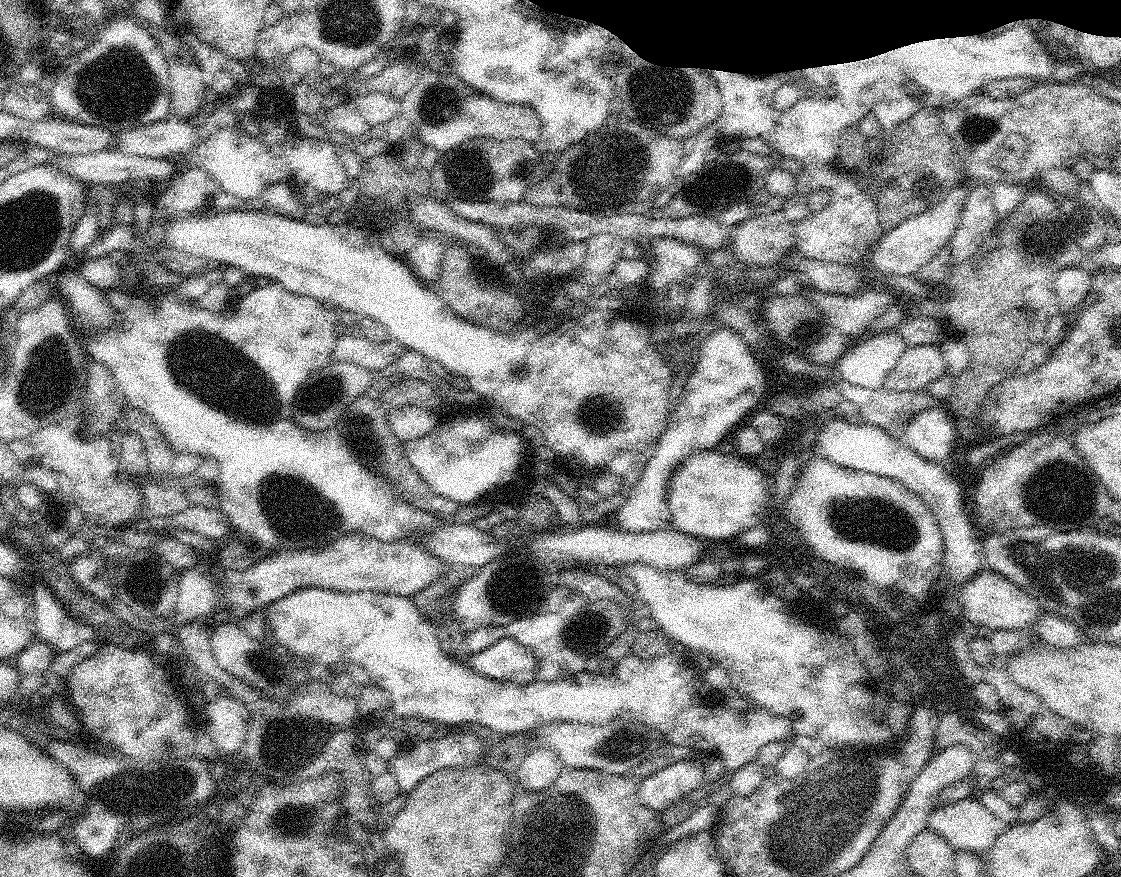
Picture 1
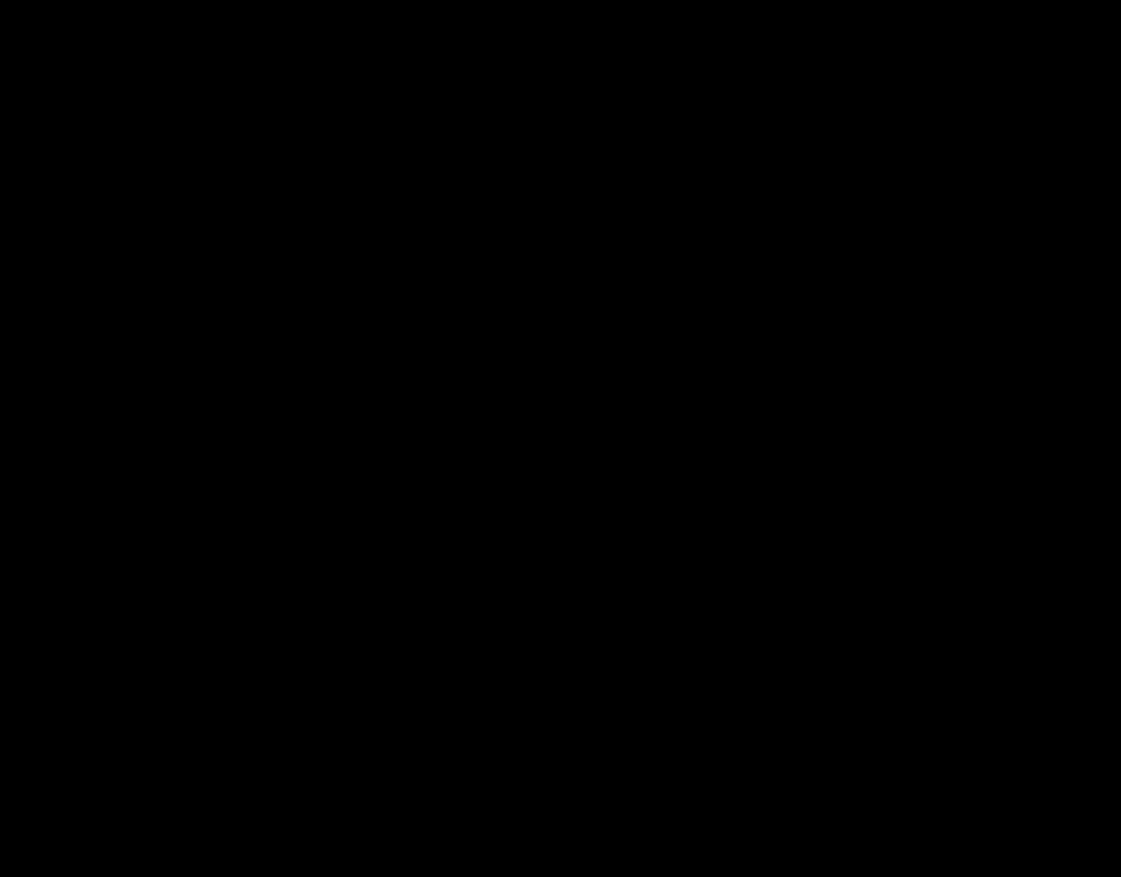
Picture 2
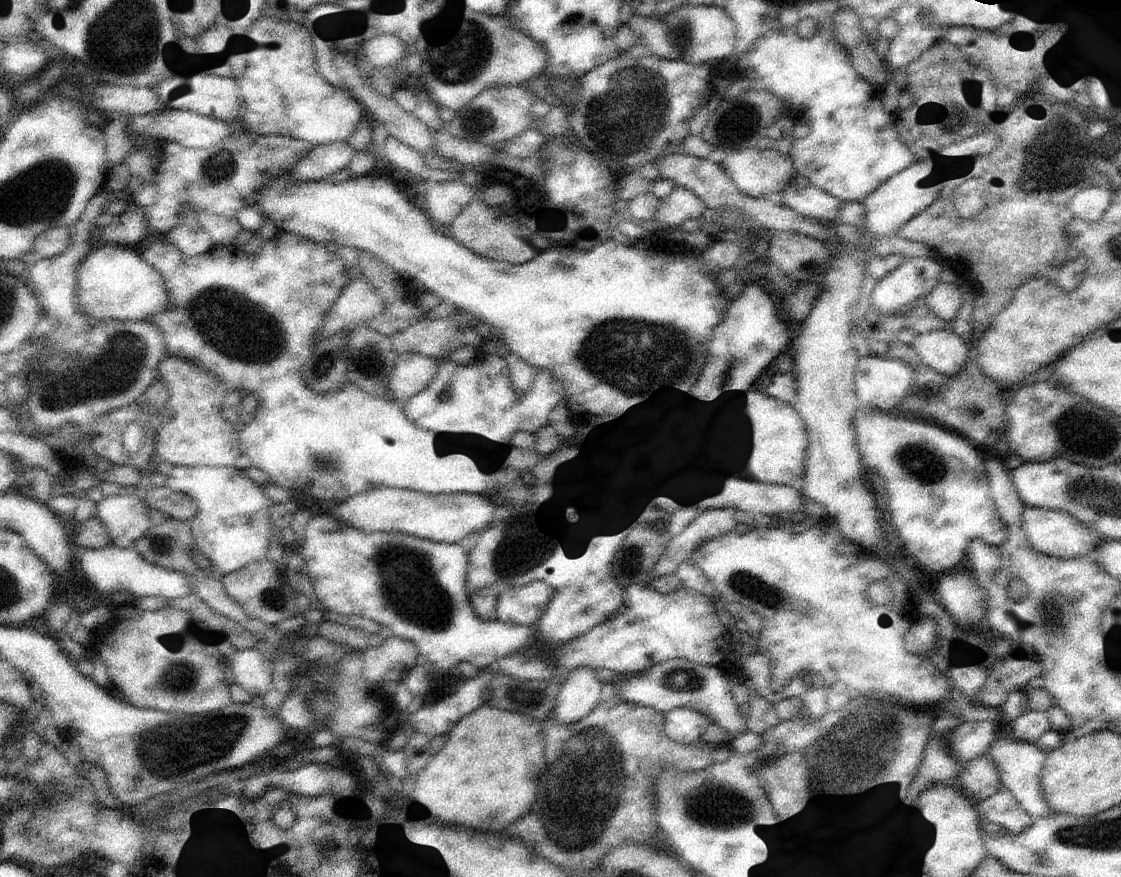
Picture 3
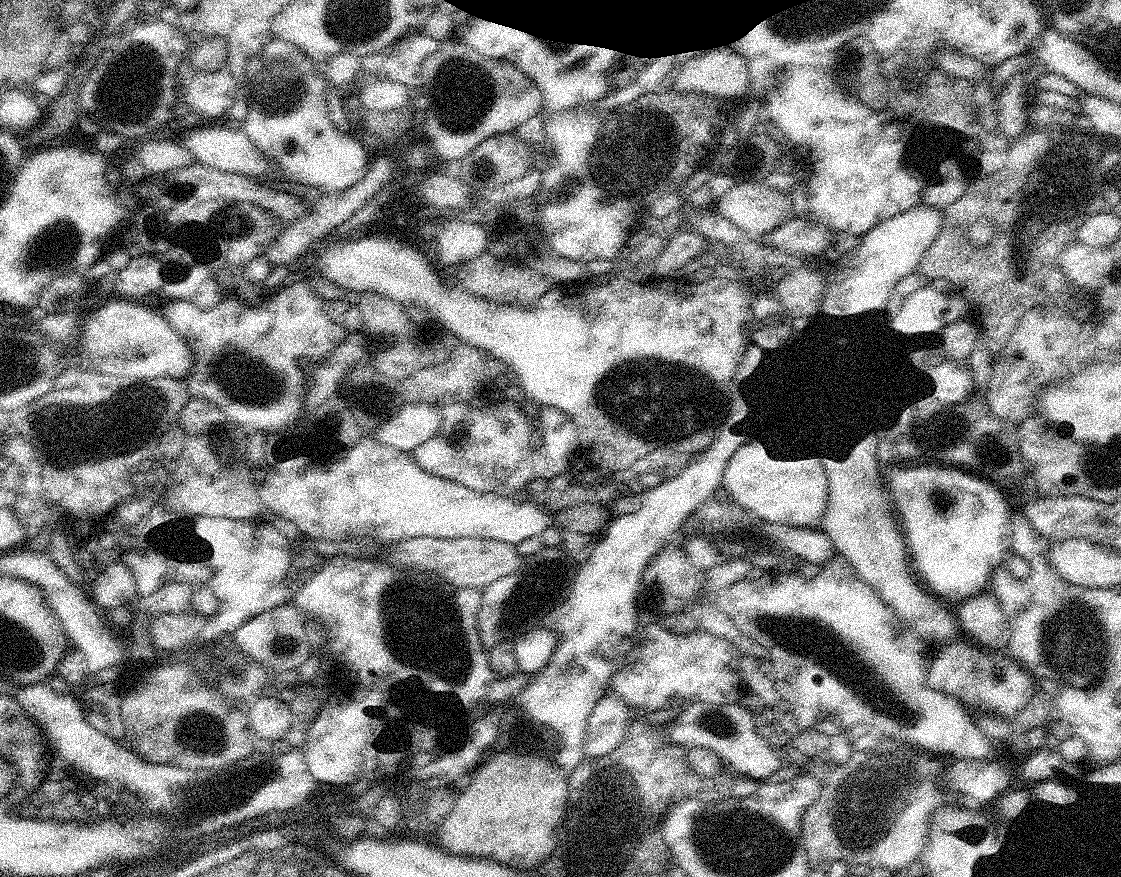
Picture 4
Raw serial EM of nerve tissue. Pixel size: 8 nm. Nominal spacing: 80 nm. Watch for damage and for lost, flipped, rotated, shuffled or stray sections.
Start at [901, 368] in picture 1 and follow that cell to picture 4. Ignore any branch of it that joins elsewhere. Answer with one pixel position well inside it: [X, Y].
[960, 338]

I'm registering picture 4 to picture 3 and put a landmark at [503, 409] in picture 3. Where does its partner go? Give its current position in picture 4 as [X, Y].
[520, 452]

